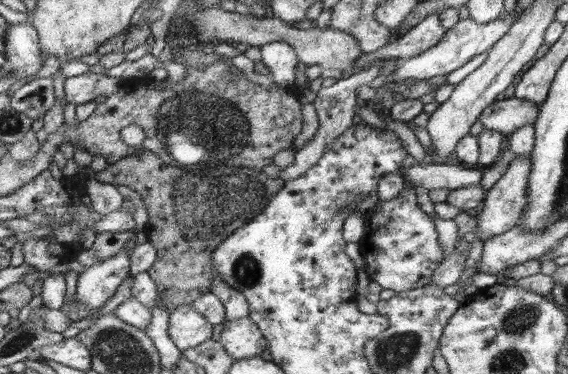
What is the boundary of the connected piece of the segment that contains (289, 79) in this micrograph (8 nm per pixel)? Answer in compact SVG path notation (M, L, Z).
M270 42L260 46L259 50L273 83L277 87L295 87L295 69L300 62L295 49L286 42Z

